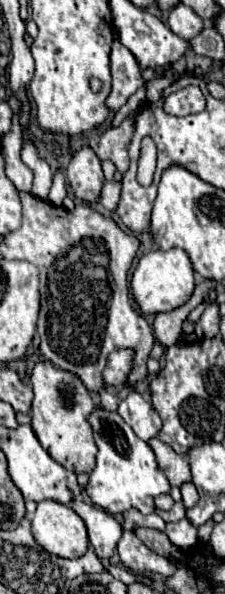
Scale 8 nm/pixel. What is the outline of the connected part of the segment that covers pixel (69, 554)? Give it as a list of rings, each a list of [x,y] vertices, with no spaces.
[[[53,499],[37,505],[33,535],[45,551],[65,559],[77,559],[89,547],[85,521],[71,507]]]

